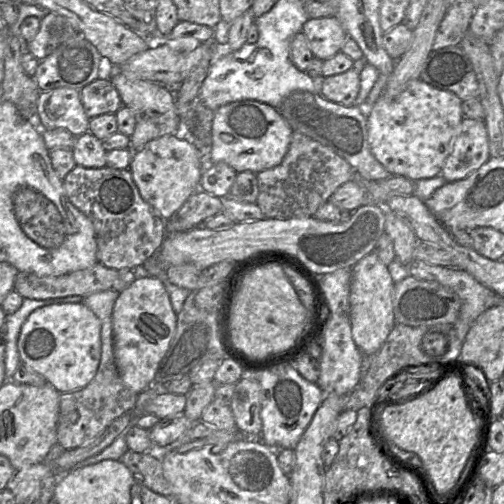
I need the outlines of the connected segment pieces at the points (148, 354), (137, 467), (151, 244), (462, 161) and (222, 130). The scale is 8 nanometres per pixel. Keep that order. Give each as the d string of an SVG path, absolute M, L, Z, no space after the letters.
M138 274L133 283L119 293L112 314L114 354L121 379L133 392L139 394L154 383L159 364L175 335L176 325L177 314L173 311L169 294L159 278Z
M127 450L119 459L134 478L156 494L171 498L171 486L164 477L160 460L147 452Z
M76 165L62 182L70 202L93 223L97 260L104 266L116 270L135 270L161 247L167 235L166 220L143 200L129 169L85 168Z
M464 118L440 176L447 182L464 179L489 159L488 134L484 122Z
M256 100L231 102L214 111L211 130L212 144L210 150L207 150L207 161L224 162L237 173L251 171L257 174L282 162L288 151L292 134L292 128L276 108Z

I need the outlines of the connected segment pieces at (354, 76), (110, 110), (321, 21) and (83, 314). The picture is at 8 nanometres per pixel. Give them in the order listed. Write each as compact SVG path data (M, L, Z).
M353 68L342 74L319 80L319 94L325 99L345 107L353 106L359 89L360 74Z
M101 75L79 90L80 100L88 118L102 114L115 114L123 105L111 80Z
M335 16L309 18L303 25L302 32L314 57L327 60L341 52L348 34Z
M82 303L38 308L24 322L17 342L21 363L41 374L58 392L86 387L95 377L101 359L101 322Z

